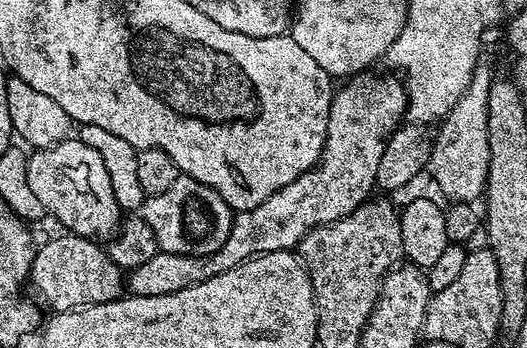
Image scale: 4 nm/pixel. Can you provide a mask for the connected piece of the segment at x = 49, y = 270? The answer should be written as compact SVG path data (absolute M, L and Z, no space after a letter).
M62 232L59 238L50 238L34 252L34 263L30 265L29 289L34 289L37 301L51 311L74 310L78 306L91 306L115 302L124 294L124 271L112 261L109 253L102 250L93 238L82 238L79 234Z

